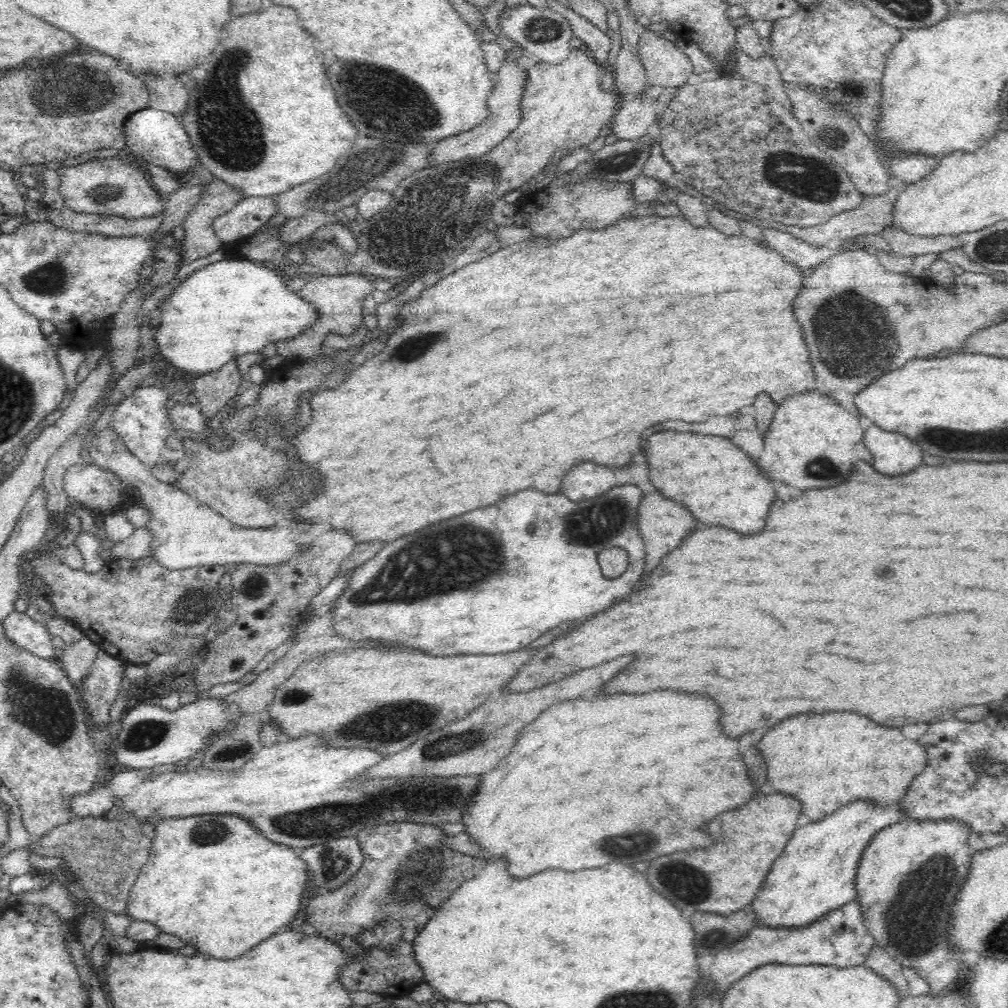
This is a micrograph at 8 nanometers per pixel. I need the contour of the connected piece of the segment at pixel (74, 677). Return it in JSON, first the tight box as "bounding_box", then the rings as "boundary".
{"bounding_box":[57,635,101,693],"boundary":[[[83,635],[75,641],[66,641],[66,645],[61,649],[57,659],[63,669],[68,673],[75,688],[81,693],[82,680],[88,676],[92,670],[96,654],[101,648]]]}

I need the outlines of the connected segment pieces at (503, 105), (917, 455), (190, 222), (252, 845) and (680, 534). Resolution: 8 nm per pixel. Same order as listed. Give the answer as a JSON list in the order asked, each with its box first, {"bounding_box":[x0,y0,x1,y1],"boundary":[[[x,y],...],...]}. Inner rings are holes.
[{"bounding_box":[427,43,528,166],"boundary":[[[514,43],[514,47],[507,54],[507,59],[497,73],[498,82],[488,97],[488,118],[472,130],[460,132],[456,136],[444,138],[433,144],[427,158],[429,166],[436,166],[442,162],[474,159],[488,154],[492,148],[500,144],[513,130],[516,130],[516,126],[520,124],[520,98],[524,94],[524,86],[526,86],[526,78],[528,78],[527,69],[522,68],[518,62],[522,56],[522,49],[518,43]]]},{"bounding_box":[864,424,925,476],"boundary":[[[874,424],[865,430],[864,444],[874,456],[874,469],[888,476],[912,472],[922,464],[925,454],[920,450],[920,445],[906,435],[888,432]]]},{"bounding_box":[177,179,243,268],"boundary":[[[220,179],[214,181],[208,180],[205,185],[201,185],[201,188],[203,188],[203,193],[200,200],[185,216],[180,231],[177,234],[179,236],[179,242],[183,244],[179,252],[181,256],[180,268],[190,264],[190,262],[194,262],[197,258],[204,258],[204,256],[216,252],[216,250],[224,245],[224,243],[218,239],[218,235],[214,233],[212,222],[214,222],[216,218],[220,218],[220,216],[226,214],[243,198],[243,196],[241,196],[241,190],[237,190],[237,188],[233,186],[228,186]]]},{"bounding_box":[125,814,310,959],"boundary":[[[232,814],[168,818],[157,823],[154,832],[148,862],[138,872],[128,896],[125,914],[131,920],[152,922],[160,932],[178,934],[188,944],[196,942],[202,954],[230,959],[246,954],[296,918],[302,894],[310,884],[308,865],[299,851],[274,844],[248,820]],[[232,858],[240,864],[226,864]]]},{"bounding_box":[638,494,696,576],"boundary":[[[648,494],[642,502],[640,508],[640,520],[638,520],[638,530],[640,535],[646,542],[646,570],[643,576],[648,576],[661,562],[662,558],[672,552],[676,546],[680,546],[680,542],[684,542],[684,538],[688,538],[688,534],[692,534],[692,530],[696,528],[696,518],[692,516],[690,510],[686,510],[684,506],[672,502],[672,500],[660,500],[662,494]]]}]

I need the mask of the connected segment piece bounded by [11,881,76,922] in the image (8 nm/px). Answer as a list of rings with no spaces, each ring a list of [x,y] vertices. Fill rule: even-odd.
[[[55,881],[42,890],[16,894],[11,897],[11,901],[44,905],[56,912],[62,921],[70,922],[76,916],[76,906],[68,894],[68,890]]]

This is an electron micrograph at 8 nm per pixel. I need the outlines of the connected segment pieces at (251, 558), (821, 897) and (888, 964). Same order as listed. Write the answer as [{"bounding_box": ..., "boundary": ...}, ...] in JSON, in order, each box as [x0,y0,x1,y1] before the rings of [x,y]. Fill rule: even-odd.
[{"bounding_box":[89,425,303,570],"boundary":[[[109,425],[92,441],[89,455],[93,464],[114,472],[121,480],[140,492],[140,505],[150,513],[148,529],[152,531],[150,555],[160,565],[170,570],[198,566],[231,565],[232,563],[261,564],[272,566],[294,558],[302,552],[303,545],[294,538],[302,532],[290,528],[242,528],[220,516],[208,505],[202,504],[192,494],[180,490],[174,484],[158,481],[149,467],[123,448],[119,436]]]},{"bounding_box":[752,800,905,927],"boundary":[[[853,800],[848,806],[842,806],[838,812],[828,814],[828,818],[798,828],[790,838],[790,842],[786,844],[782,856],[772,866],[756,900],[752,902],[752,908],[756,910],[754,913],[758,914],[756,926],[803,927],[812,924],[831,910],[836,910],[856,899],[856,868],[868,842],[883,828],[893,826],[905,819],[905,811],[901,810],[900,803],[891,805],[885,808],[874,802]]]},{"bounding_box":[865,945,909,1000],"boundary":[[[874,945],[865,958],[866,967],[880,974],[881,977],[892,983],[892,986],[898,989],[900,1000],[909,994],[909,986],[903,975],[903,965],[895,958],[892,958],[884,949]]]}]

